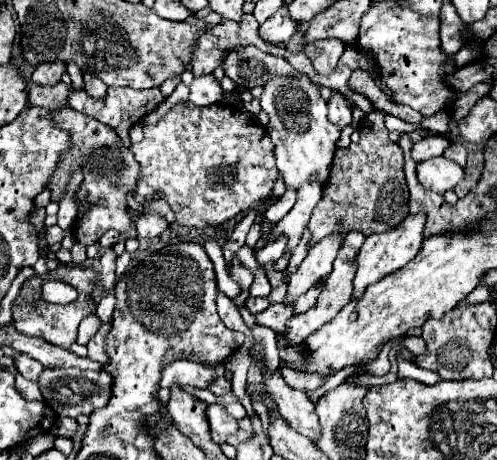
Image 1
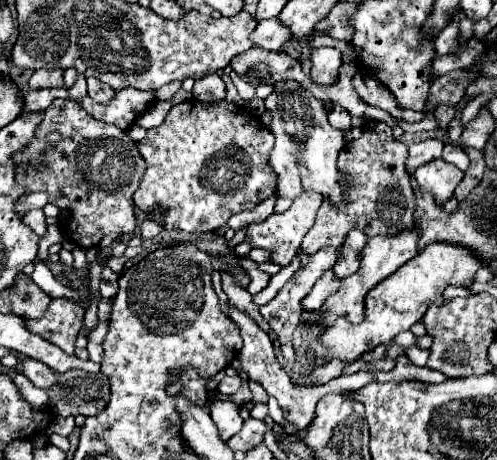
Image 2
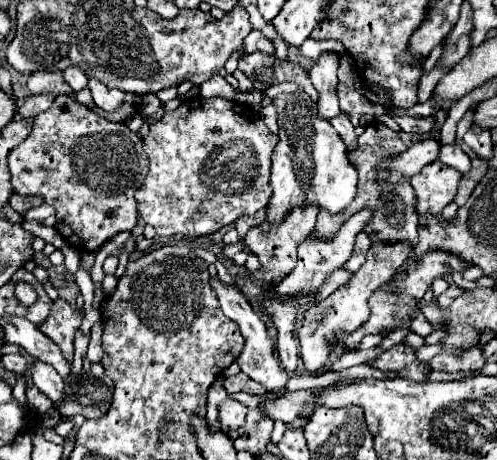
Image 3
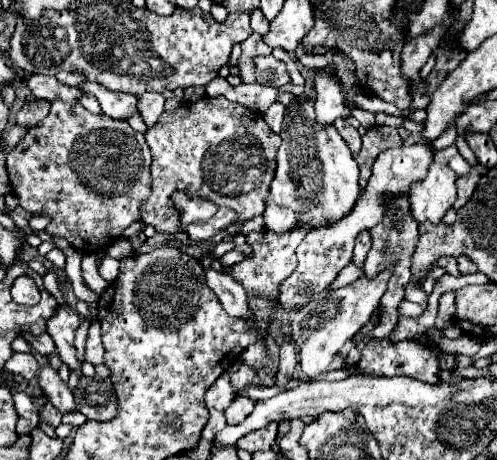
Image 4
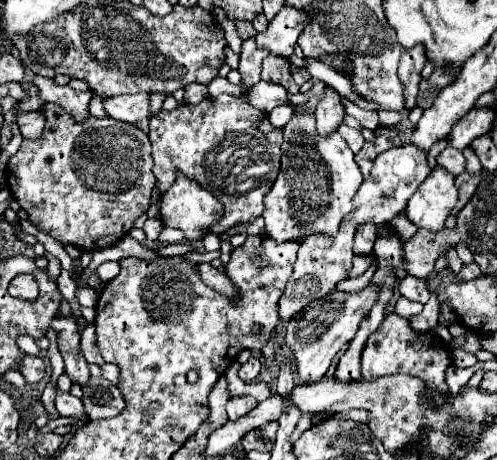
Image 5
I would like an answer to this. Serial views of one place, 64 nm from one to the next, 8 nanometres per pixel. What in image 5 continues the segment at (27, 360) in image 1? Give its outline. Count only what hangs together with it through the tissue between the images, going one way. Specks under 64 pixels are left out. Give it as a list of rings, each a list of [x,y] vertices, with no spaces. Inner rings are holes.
[[[56,394],[56,410],[60,416],[66,416],[66,418],[78,418],[80,422],[86,422],[88,420],[88,414],[86,414],[86,408],[82,404],[80,398],[74,398],[72,394]]]

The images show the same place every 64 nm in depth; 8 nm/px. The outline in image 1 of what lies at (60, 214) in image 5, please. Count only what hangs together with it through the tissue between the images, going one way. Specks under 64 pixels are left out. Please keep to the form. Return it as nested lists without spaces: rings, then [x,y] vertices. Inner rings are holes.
[[[64,106],[60,110],[52,110],[52,124],[56,128],[62,128],[68,132],[72,146],[62,152],[60,162],[46,184],[46,190],[50,190],[52,200],[60,202],[66,196],[66,188],[74,176],[76,170],[84,172],[84,180],[76,192],[76,206],[82,208],[88,204],[88,210],[76,216],[70,232],[74,234],[76,242],[90,246],[96,244],[108,230],[128,232],[132,226],[132,214],[128,210],[128,196],[134,192],[138,176],[140,176],[140,164],[132,156],[132,150],[126,148],[120,140],[120,136],[108,128],[106,124],[100,124],[98,120],[92,120],[90,116],[84,116],[76,112],[70,106]]]

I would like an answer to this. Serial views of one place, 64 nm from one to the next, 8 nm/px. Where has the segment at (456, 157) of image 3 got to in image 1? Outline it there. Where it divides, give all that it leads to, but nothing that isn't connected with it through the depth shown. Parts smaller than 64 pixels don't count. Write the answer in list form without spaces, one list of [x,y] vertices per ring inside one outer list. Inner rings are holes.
[[[452,142],[446,150],[444,150],[444,156],[454,160],[456,164],[460,164],[462,168],[466,166],[466,148],[460,144],[460,142]]]

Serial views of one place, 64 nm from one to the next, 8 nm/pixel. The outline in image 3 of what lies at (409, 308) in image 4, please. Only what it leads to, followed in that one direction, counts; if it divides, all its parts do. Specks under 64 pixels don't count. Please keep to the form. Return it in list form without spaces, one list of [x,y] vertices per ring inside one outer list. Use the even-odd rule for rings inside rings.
[[[420,310],[418,312],[418,317],[414,316],[414,318],[412,318],[411,328],[422,337],[428,336],[433,331],[432,326],[427,322]]]

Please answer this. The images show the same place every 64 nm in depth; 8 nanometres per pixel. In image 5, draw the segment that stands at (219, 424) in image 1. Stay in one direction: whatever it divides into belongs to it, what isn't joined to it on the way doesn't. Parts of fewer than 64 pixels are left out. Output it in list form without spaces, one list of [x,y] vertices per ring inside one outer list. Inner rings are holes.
[[[234,396],[234,398],[228,402],[228,406],[226,406],[228,418],[230,418],[230,420],[240,418],[240,416],[244,416],[244,412],[250,412],[256,404],[258,404],[258,402],[256,402],[252,396]]]

